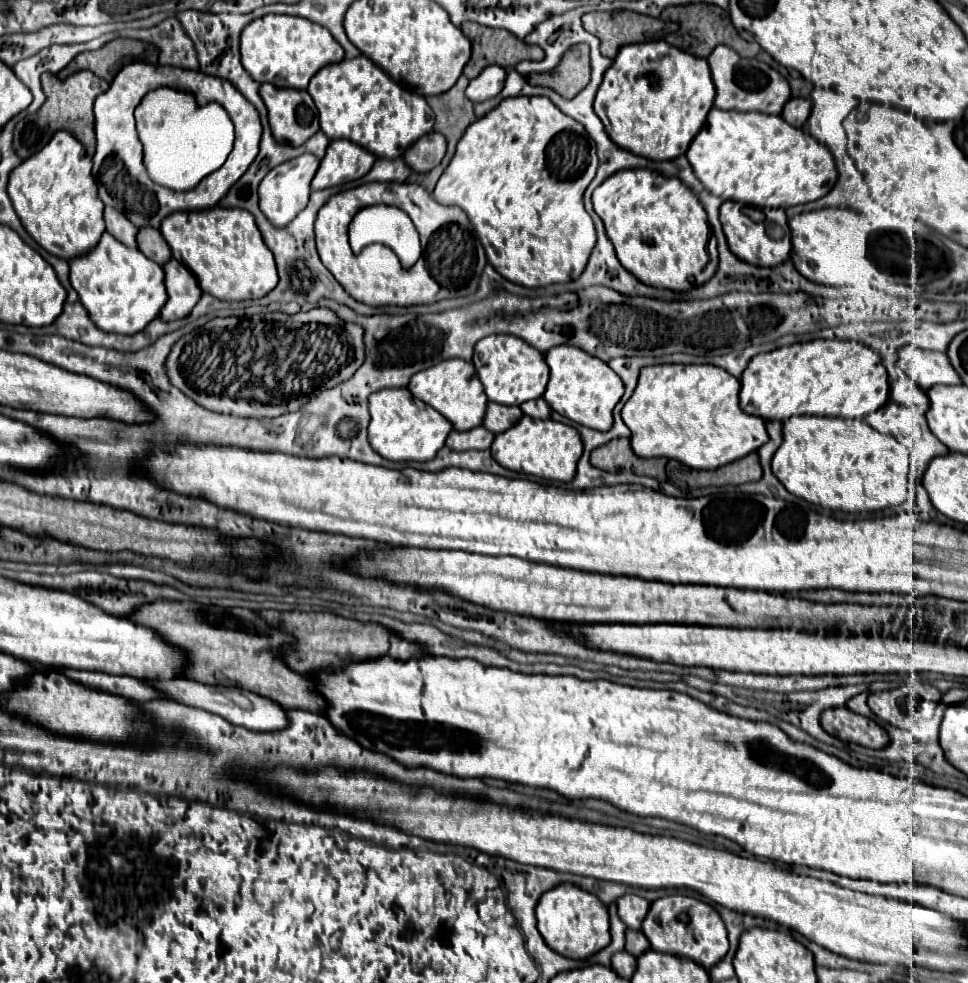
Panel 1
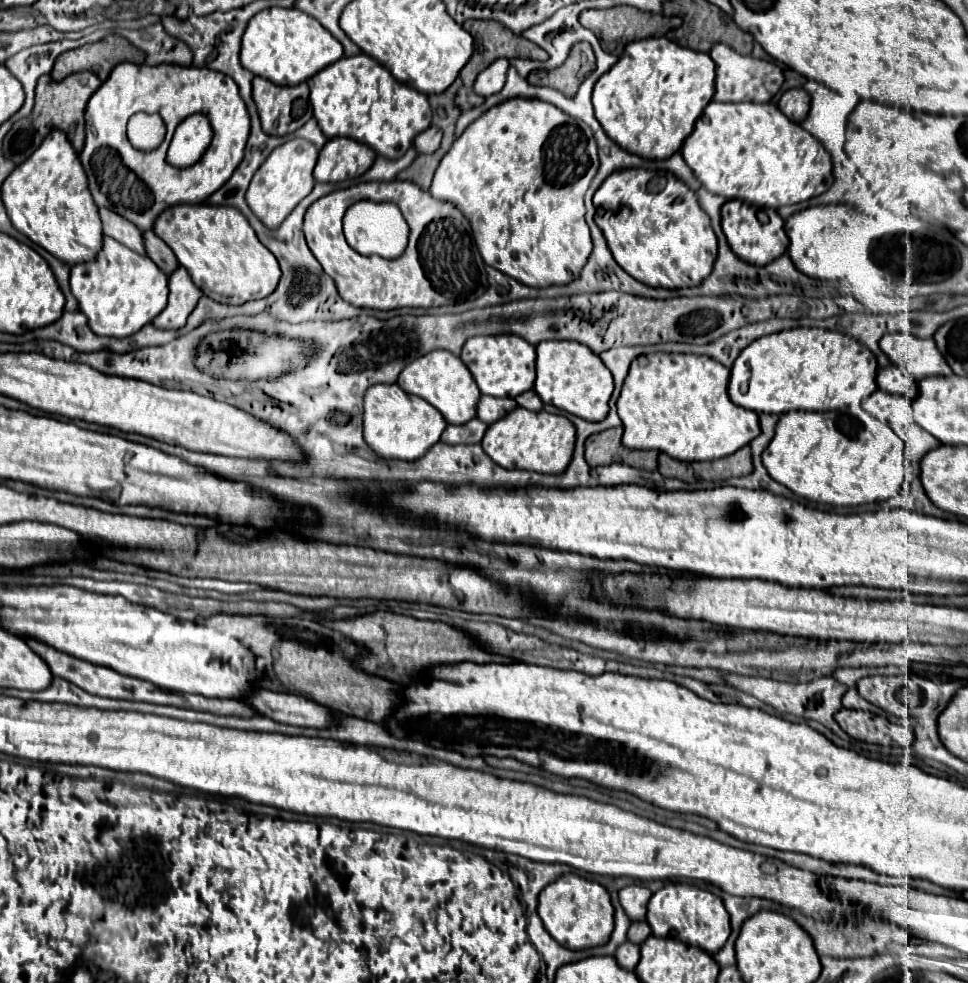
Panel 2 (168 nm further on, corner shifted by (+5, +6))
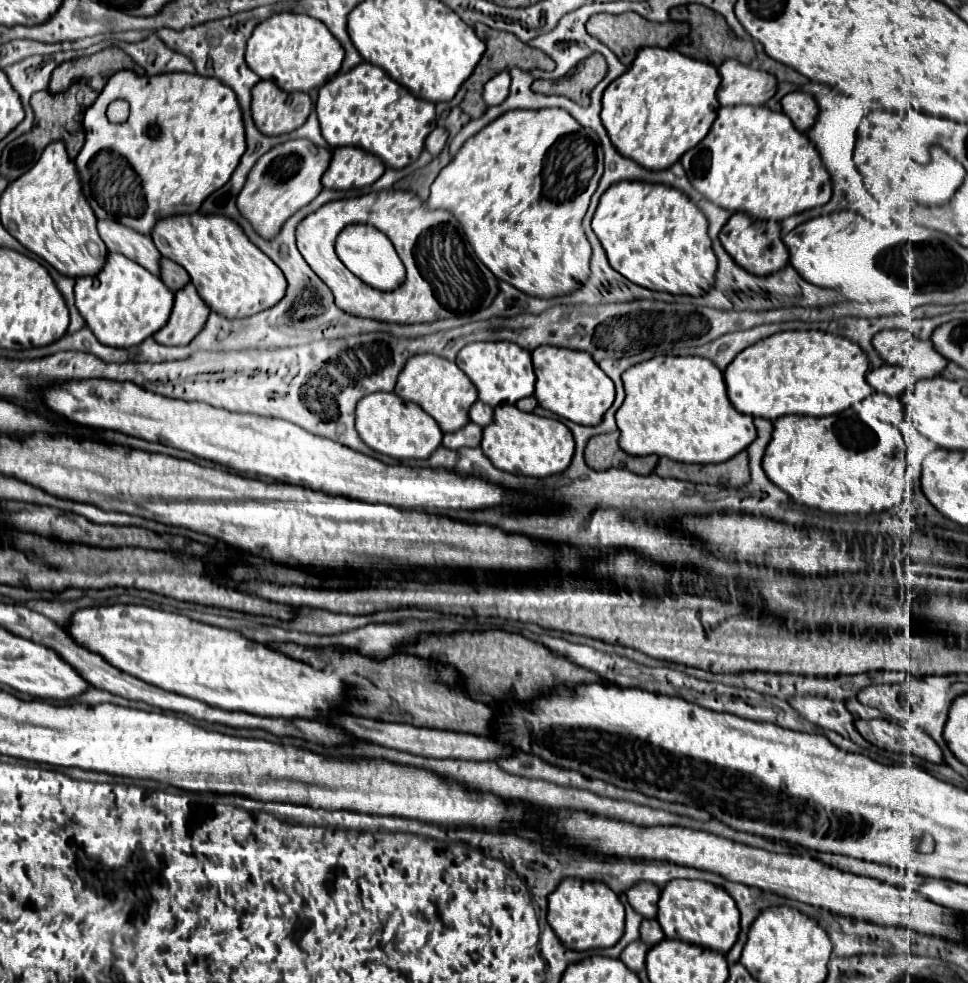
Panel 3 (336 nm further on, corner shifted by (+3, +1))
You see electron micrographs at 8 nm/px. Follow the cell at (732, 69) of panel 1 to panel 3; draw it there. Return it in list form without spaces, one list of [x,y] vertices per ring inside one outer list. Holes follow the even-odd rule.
[[[724,60],[720,64],[722,84],[718,88],[720,106],[750,104],[764,106],[778,90],[778,80],[770,72],[754,70],[736,60]]]

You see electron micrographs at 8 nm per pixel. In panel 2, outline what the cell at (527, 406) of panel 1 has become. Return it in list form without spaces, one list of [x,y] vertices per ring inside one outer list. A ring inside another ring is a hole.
[[[526,391],[526,393],[518,395],[516,403],[520,407],[524,407],[524,409],[530,409],[530,411],[540,411],[542,409],[542,401],[540,401],[540,397],[534,391]]]

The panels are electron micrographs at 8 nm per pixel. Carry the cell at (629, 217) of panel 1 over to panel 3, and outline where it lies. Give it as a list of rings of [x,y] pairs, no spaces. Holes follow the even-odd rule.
[[[636,180],[612,184],[600,198],[596,214],[592,218],[592,230],[604,246],[610,266],[638,286],[670,294],[702,296],[714,284],[716,256],[712,250],[712,240],[708,236],[708,220],[684,192],[672,186]]]

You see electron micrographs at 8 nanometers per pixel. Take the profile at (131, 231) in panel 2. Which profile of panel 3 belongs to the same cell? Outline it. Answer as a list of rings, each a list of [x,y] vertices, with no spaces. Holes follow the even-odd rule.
[[[98,220],[98,232],[104,240],[108,252],[120,252],[130,260],[138,262],[152,274],[158,274],[160,266],[160,252],[154,246],[150,236],[144,236],[120,222],[114,220]]]

